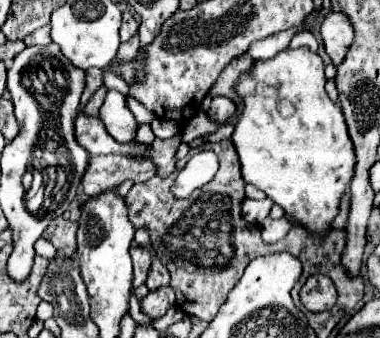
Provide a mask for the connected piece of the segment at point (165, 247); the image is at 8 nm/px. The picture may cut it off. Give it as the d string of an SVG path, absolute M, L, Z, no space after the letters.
M230 139L214 143L214 153L220 159L220 169L216 173L216 177L212 179L212 183L208 183L206 187L194 191L188 199L178 201L172 197L170 189L174 184L177 174L184 168L186 158L182 158L176 163L176 170L166 179L162 177L152 177L146 183L136 183L128 195L126 195L126 203L130 209L130 221L134 223L134 227L146 227L150 233L150 241L152 247L156 249L158 259L168 267L172 281L170 287L176 293L176 305L180 311L184 311L186 315L194 315L198 319L204 321L212 321L218 313L218 309L222 307L222 303L226 301L228 291L234 289L234 285L240 281L246 265L258 257L258 255L268 255L268 253L278 253L282 251L280 243L268 245L262 241L260 231L258 233L250 233L252 225L248 221L242 221L242 201L246 199L244 195L244 179L240 173L240 161L236 155L236 149L232 145Z

